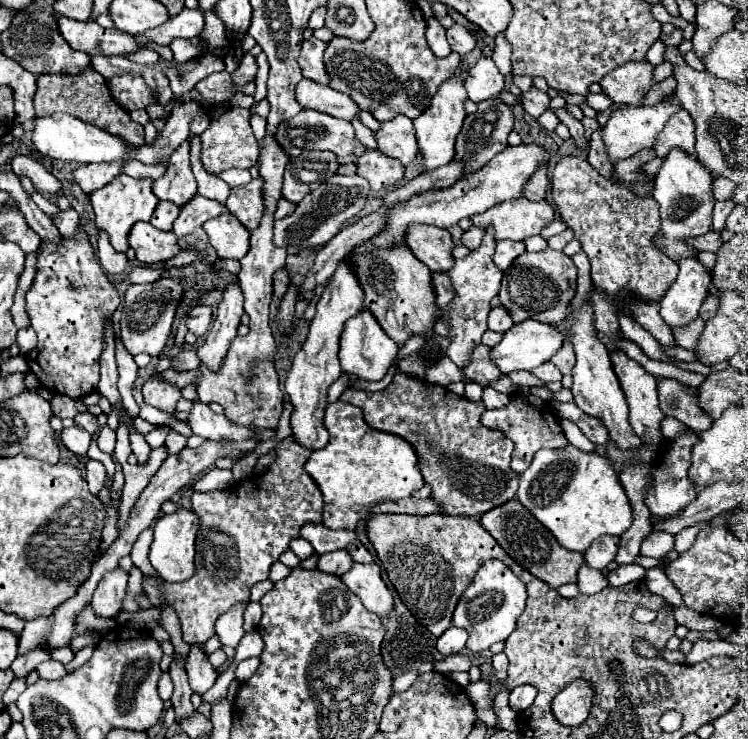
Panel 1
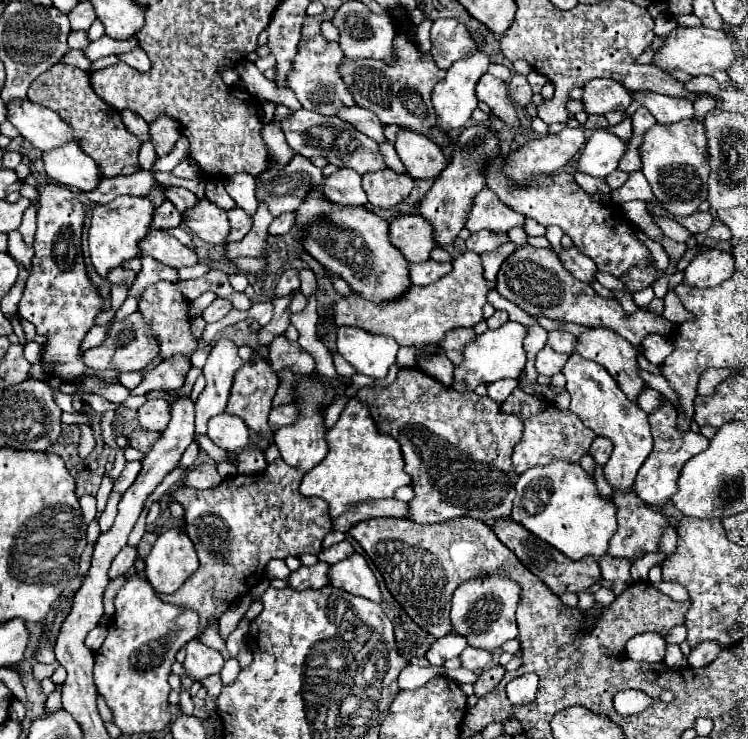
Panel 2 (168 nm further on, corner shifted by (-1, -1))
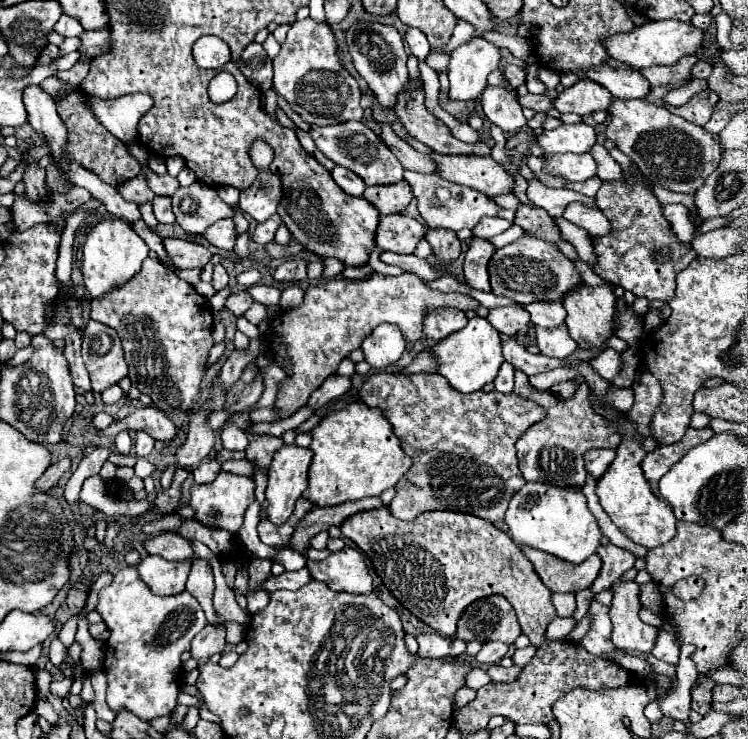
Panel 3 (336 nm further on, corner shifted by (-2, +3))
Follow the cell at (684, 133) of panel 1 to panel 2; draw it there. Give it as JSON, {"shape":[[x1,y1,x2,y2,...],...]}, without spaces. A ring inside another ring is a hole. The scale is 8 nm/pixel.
{"shape":[[642,91,640,95,634,93,634,97,642,101,642,105,656,117,660,125,674,125,678,121,694,117,694,101,688,101,684,97,664,97,650,91]]}

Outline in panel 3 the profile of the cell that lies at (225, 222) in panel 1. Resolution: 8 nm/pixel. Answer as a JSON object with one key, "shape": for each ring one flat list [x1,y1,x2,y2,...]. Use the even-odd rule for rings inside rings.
{"shape":[[195,181,189,187,179,187,173,199,173,213,185,233,203,233,219,219,233,217,235,211,223,203,215,187]]}

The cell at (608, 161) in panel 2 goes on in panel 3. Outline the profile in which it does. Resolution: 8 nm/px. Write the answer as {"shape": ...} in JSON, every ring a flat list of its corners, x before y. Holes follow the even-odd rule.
{"shape":[[563,153,563,155,543,155,545,165,543,171,551,177,559,177,565,181,585,181,595,177,595,161,591,153]]}

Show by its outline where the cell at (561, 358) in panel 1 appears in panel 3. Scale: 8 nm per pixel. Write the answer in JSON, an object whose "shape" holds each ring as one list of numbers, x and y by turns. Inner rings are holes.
{"shape":[[537,301,525,307,537,327,559,327,565,323,565,307,559,301]]}

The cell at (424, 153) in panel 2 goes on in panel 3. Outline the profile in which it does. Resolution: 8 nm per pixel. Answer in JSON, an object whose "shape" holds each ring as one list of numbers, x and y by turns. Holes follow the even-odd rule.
{"shape":[[431,153,431,157,437,161,437,175,447,181,467,185,485,195,501,195,513,191,513,179,491,157,461,157,437,153]]}

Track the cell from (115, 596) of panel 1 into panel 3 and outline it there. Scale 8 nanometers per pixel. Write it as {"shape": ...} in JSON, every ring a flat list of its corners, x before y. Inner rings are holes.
{"shape":[[177,533,153,535,145,541,145,547,149,553,161,555,161,557,173,559,173,561,193,561,195,559,191,543]]}

